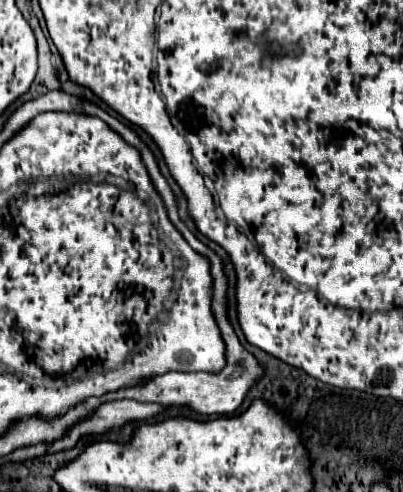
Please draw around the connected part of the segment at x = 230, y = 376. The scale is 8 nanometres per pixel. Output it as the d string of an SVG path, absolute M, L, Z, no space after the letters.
M182 225L180 233L186 237L186 241L192 245L192 249L196 249L198 253L210 257L210 265L212 265L212 277L214 277L214 301L212 301L212 309L214 309L214 317L222 329L222 337L226 341L226 367L216 375L216 373L166 373L162 377L152 379L150 383L142 385L142 387L130 387L130 389L120 389L114 393L106 393L102 397L92 397L88 399L88 407L92 407L96 411L98 405L108 403L108 401L118 401L118 399L136 399L142 403L160 403L160 405L180 405L180 407L188 407L196 413L202 415L228 415L234 413L236 409L242 407L246 393L250 391L250 387L262 377L264 367L258 363L258 359L246 351L232 327L232 323L228 321L228 277L224 273L224 261L220 255L216 255L208 245L204 245L192 231L188 225Z

